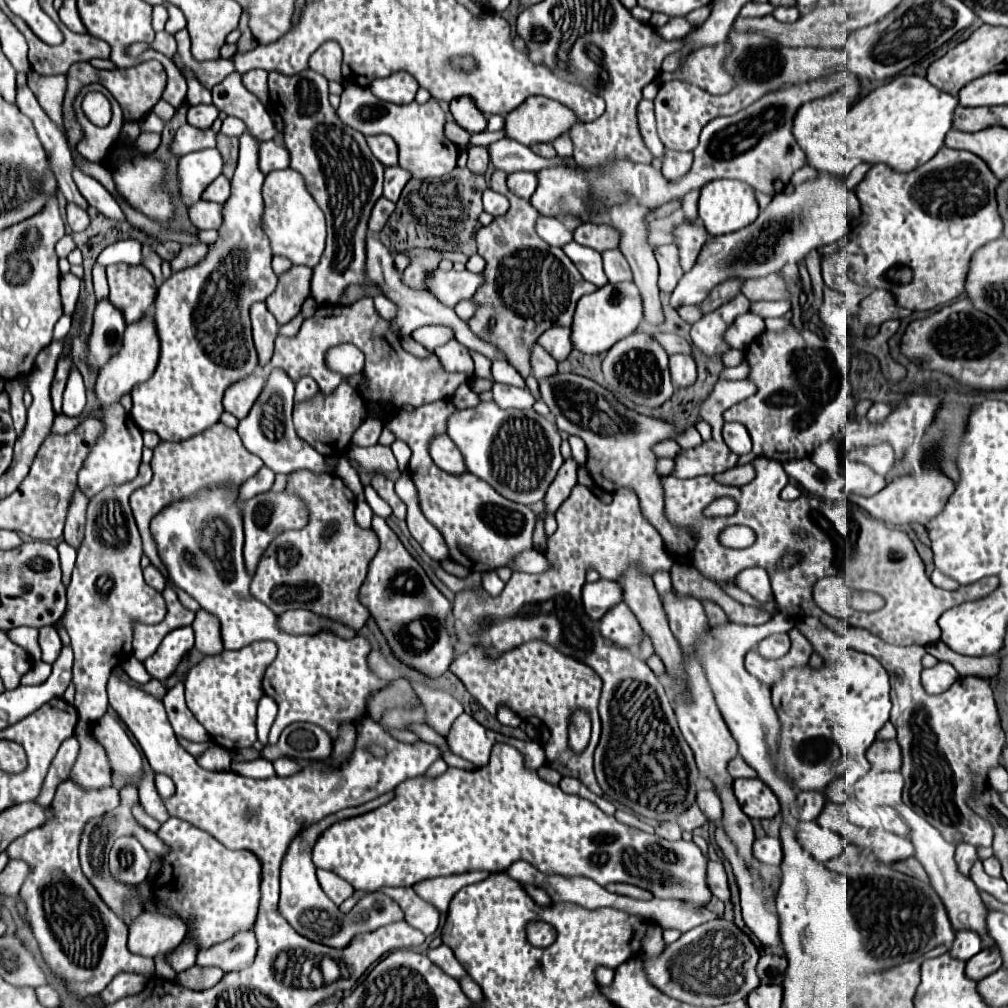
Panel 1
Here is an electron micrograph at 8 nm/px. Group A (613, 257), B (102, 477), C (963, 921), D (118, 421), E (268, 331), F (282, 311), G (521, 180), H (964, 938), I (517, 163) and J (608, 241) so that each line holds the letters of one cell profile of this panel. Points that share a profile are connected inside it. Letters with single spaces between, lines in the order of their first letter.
A
B D
C
E
F
G
H
I
J

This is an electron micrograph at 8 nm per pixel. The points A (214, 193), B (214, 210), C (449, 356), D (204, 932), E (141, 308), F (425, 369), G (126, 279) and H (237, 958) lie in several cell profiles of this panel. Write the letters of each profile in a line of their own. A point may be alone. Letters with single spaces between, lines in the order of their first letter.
A
B
C
D
E G
F
H

